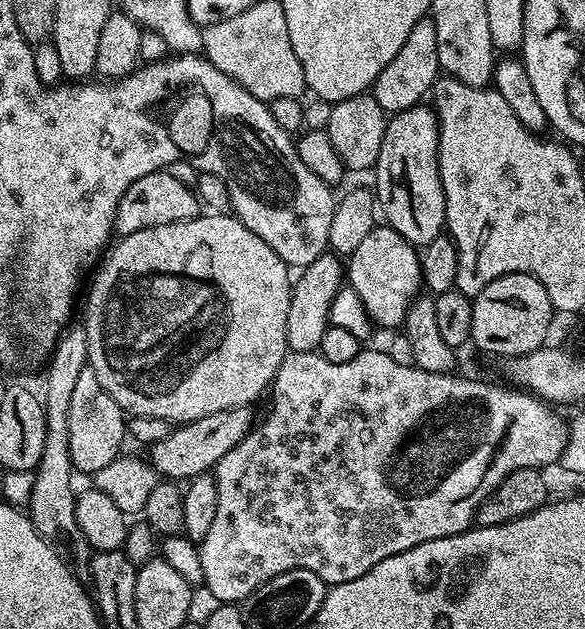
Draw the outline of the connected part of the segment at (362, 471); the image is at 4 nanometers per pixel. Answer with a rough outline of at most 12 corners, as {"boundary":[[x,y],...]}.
{"boundary":[[286,354],[211,474],[240,604],[474,526],[569,428],[521,389]]}

